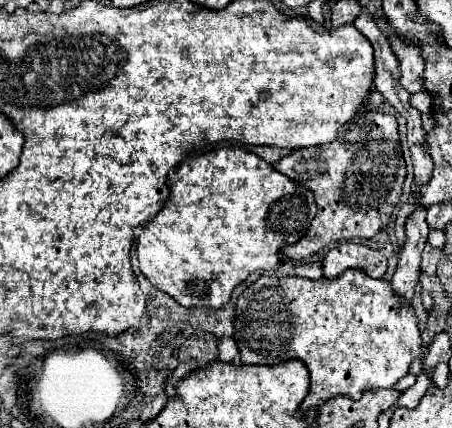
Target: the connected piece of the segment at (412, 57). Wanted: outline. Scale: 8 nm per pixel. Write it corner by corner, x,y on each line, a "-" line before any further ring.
386,27
388,33
388,41
394,49
394,53
398,53
400,59
400,73
402,73
402,87
410,93
416,91
426,91
424,83
422,83
422,75
424,75
424,59
420,55
420,49
414,49
412,43
406,43
400,39
400,35
392,29

